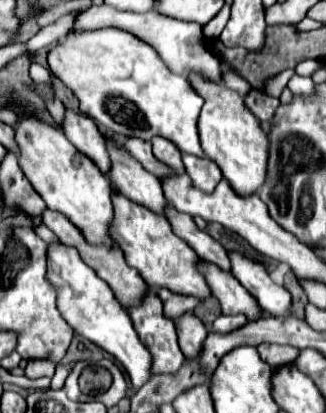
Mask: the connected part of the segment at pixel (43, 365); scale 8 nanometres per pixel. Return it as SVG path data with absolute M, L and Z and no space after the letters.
M34 360L34 362L28 362L24 374L26 374L28 378L52 376L52 374L54 374L54 362L48 362L48 360Z

